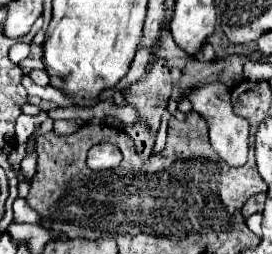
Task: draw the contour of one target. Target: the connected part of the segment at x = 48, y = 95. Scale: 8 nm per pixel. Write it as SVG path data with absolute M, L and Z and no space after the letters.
M27 75L23 77L23 85L25 85L25 89L27 89L29 95L37 95L37 97L41 97L41 99L45 99L45 101L53 101L53 103L57 103L59 107L73 107L73 105L75 105L75 101L73 101L65 91L61 91L61 89L57 89L57 87L53 87L53 85L39 87L39 85L35 85Z

